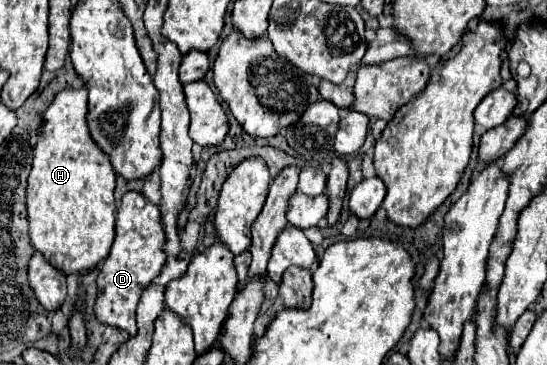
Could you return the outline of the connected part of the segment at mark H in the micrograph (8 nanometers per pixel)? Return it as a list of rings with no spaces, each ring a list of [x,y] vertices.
[[[86,83],[82,87],[68,87],[60,91],[52,105],[44,115],[44,129],[42,139],[36,143],[34,149],[34,165],[28,177],[26,189],[26,207],[28,207],[28,221],[30,221],[30,239],[36,251],[28,269],[30,287],[34,289],[38,301],[48,309],[54,311],[66,299],[66,275],[70,273],[86,273],[94,269],[110,251],[114,241],[114,225],[116,225],[116,205],[114,205],[114,187],[116,187],[116,173],[110,165],[110,157],[94,145],[86,125],[88,113],[88,97],[86,97]]]

